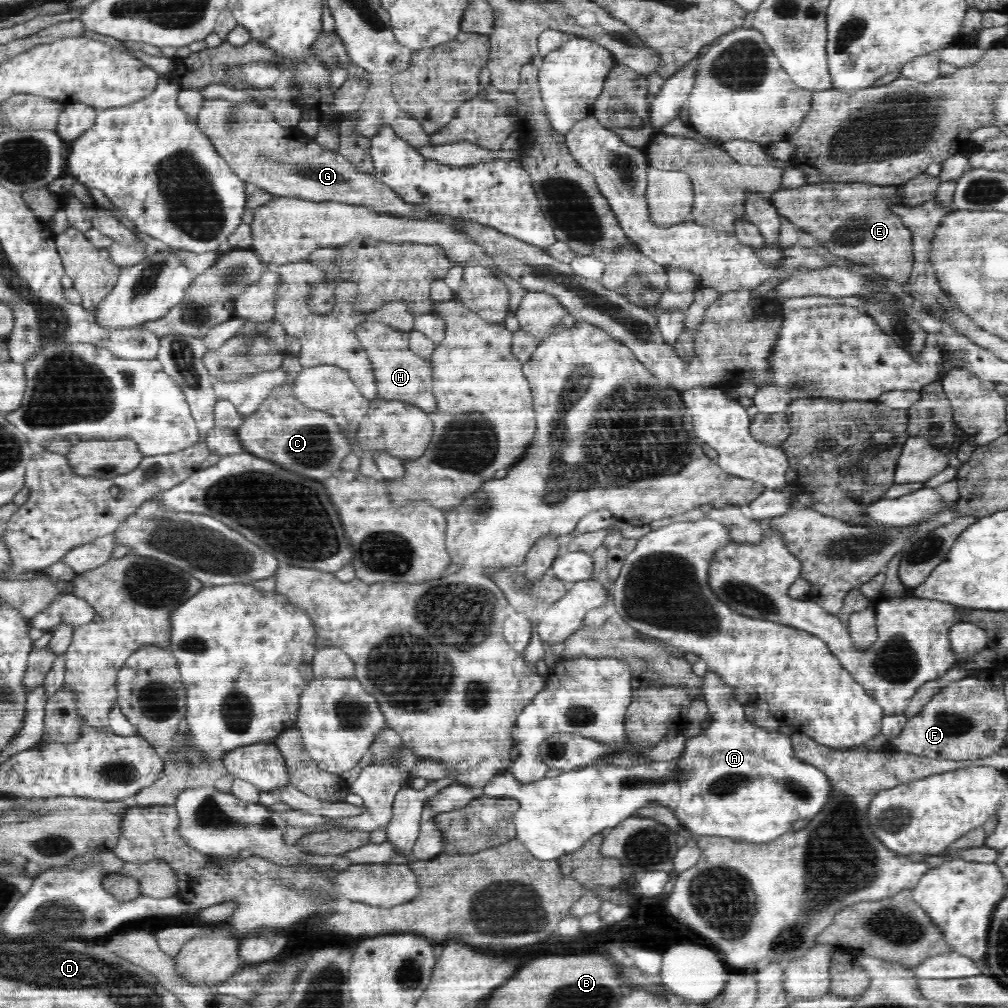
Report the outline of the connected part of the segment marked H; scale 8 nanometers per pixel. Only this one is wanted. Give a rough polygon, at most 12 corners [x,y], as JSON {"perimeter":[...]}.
{"perimeter":[[364,321],[378,399],[429,413],[433,364],[411,351],[409,332]]}

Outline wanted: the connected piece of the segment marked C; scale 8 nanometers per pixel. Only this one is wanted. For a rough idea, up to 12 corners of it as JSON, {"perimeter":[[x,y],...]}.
{"perimeter":[[303,369],[243,418],[245,452],[322,482],[352,455],[334,416],[294,395]]}

